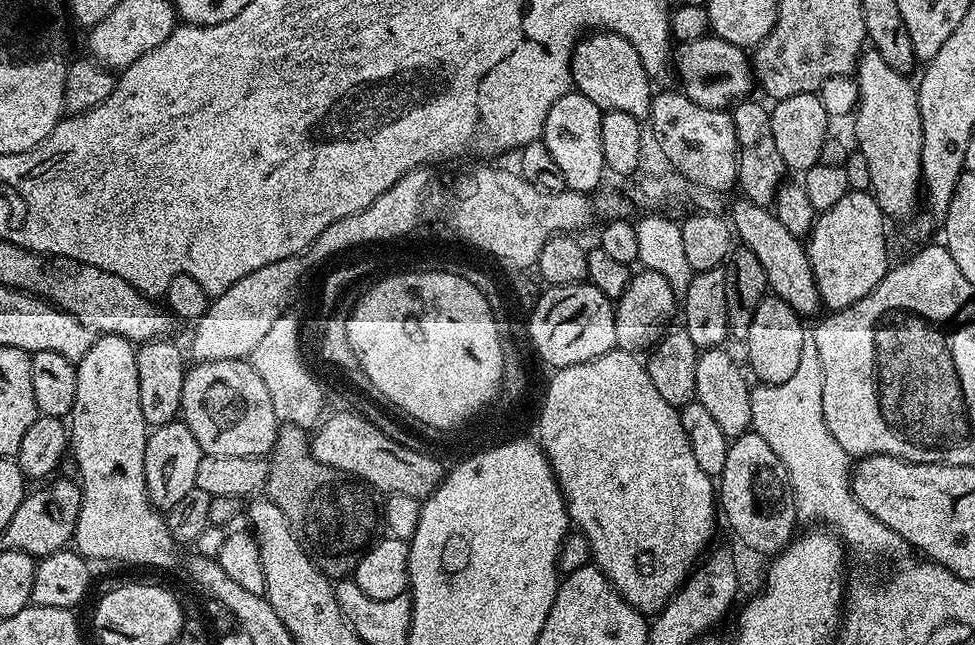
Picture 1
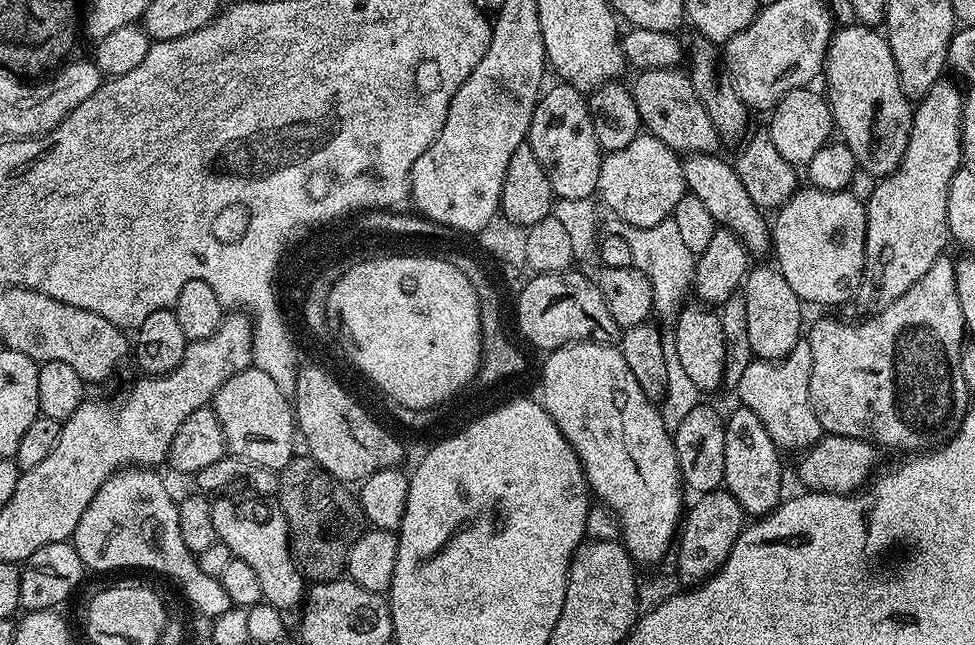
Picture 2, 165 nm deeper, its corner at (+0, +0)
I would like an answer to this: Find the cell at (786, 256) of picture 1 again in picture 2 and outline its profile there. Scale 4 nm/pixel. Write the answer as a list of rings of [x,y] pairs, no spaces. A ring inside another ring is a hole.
[[[692,154],[683,161],[687,191],[697,196],[706,205],[706,210],[722,228],[728,228],[736,233],[745,248],[753,257],[769,251],[772,242],[769,221],[764,221],[765,213],[746,194],[746,186],[742,186],[742,178],[738,178],[735,167],[724,160],[719,160],[716,154]]]

